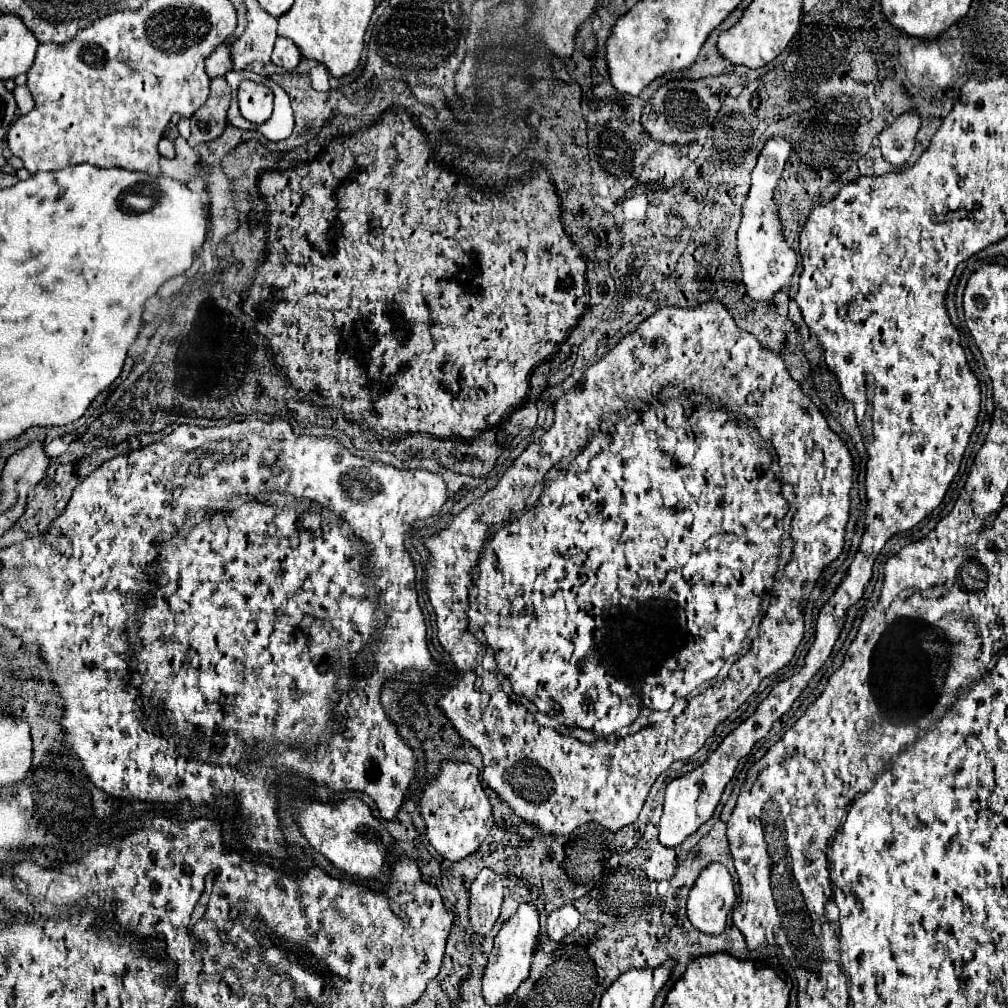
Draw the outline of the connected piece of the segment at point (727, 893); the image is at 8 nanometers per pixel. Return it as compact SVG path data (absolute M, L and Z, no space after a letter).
M709 864L693 884L687 900L691 924L705 934L721 934L727 914L735 904L731 874L723 864Z

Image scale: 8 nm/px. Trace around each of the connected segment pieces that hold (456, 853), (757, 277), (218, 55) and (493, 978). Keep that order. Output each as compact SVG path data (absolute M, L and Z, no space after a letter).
M443 760L439 772L431 778L419 798L419 812L431 846L447 860L463 860L473 854L493 826L489 798L479 782L479 770L473 764Z
M779 134L775 138L769 138L757 158L757 164L751 172L751 190L747 196L747 202L743 206L743 218L739 224L737 240L739 240L739 260L743 266L743 284L747 288L747 294L755 300L771 300L777 290L781 290L785 284L789 284L797 260L791 246L783 240L781 234L781 222L777 218L777 206L773 202L773 190L781 178L781 172L789 160L789 154L793 150L791 138Z
M219 44L209 58L205 60L205 72L209 78L217 78L217 76L225 76L225 72L231 70L231 62L229 62L229 50L225 44Z
M521 904L519 910L501 926L501 930L493 938L495 944L493 950L489 952L487 966L481 978L481 994L485 998L485 1004L489 1006L503 1004L517 990L517 986L529 976L531 958L537 946L537 934L539 934L539 914L535 906Z

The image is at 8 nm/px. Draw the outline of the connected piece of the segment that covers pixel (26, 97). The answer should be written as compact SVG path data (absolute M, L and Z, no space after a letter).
M15 86L13 96L15 96L15 102L17 102L21 114L27 114L33 108L33 98L25 86Z

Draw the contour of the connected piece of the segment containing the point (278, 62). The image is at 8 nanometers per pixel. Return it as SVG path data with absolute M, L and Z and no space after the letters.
M279 36L271 54L271 62L283 70L293 70L299 60L301 60L301 52L293 44L293 40Z

